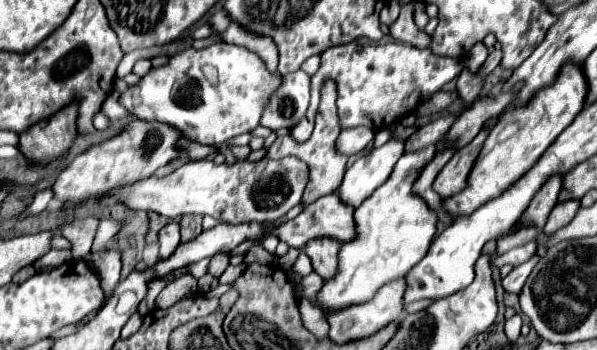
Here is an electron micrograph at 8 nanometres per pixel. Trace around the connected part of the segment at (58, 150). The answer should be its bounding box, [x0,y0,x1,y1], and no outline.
[18,103,78,163]

